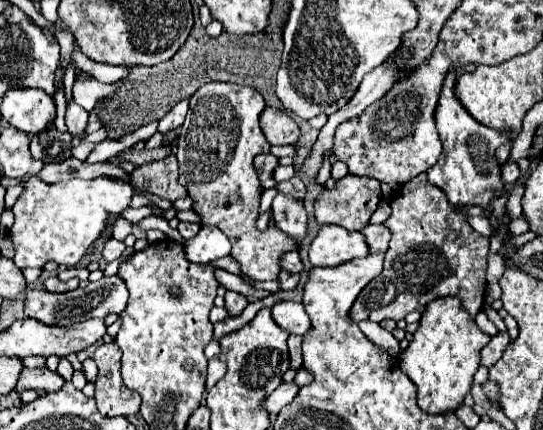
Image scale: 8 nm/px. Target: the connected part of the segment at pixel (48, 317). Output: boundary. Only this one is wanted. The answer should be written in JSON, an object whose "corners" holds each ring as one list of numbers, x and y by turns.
{"corners":[[104,276,98,282,90,282,86,288,76,288,62,294,48,290,28,290,24,298,24,314,26,318,34,318,46,326,70,326,88,318,106,318,108,314,120,314,126,308,126,302,128,290,124,282,118,276]]}

